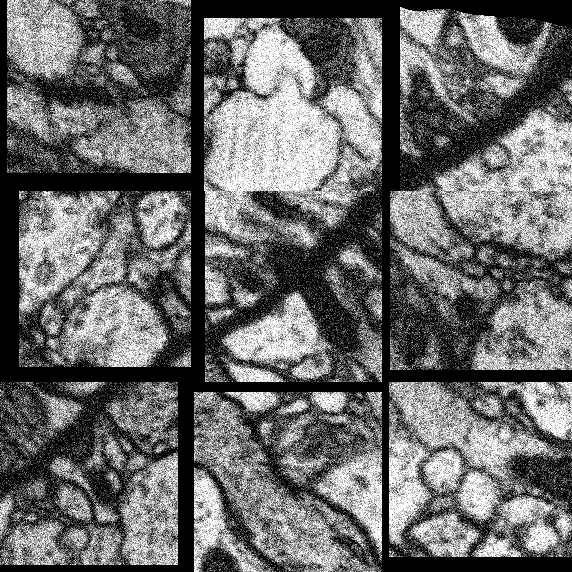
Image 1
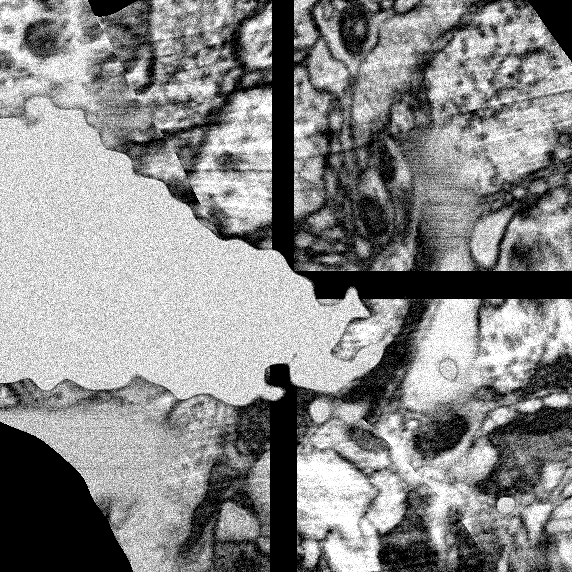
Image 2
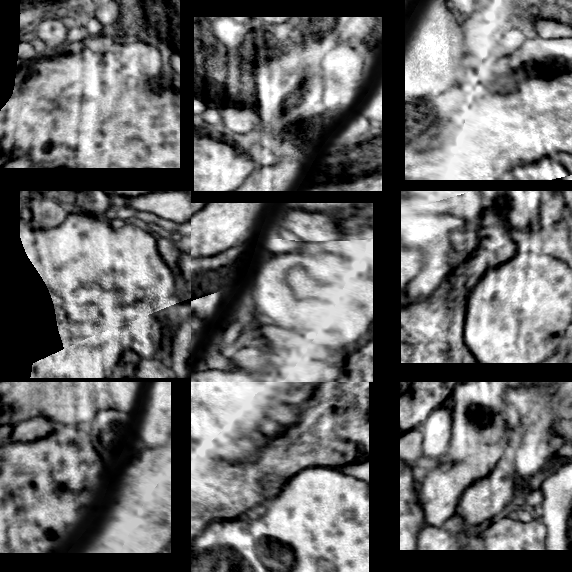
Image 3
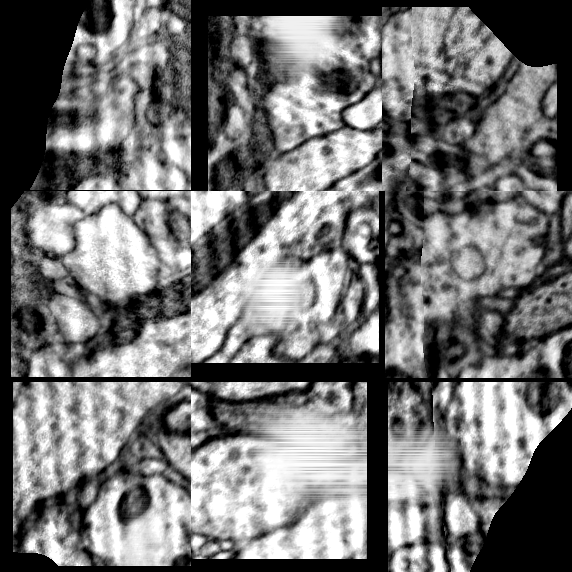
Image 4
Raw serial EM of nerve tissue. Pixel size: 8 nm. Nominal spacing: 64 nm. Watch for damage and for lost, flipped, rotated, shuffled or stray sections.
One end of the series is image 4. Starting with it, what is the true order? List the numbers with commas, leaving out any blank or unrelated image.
4, 2, 3, 1

